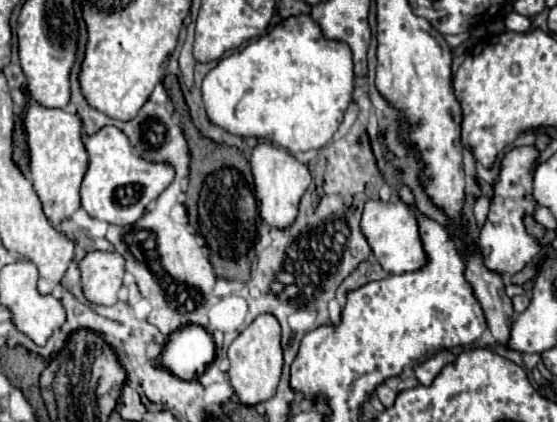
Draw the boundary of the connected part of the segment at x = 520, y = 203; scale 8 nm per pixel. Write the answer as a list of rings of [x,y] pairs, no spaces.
[[[521,145],[505,153],[499,167],[499,179],[493,187],[491,209],[485,225],[479,233],[479,247],[483,251],[483,261],[491,271],[497,273],[517,273],[521,271],[541,249],[539,241],[531,237],[525,229],[525,217],[533,215],[537,201],[533,199],[533,175],[537,169],[539,151],[535,145]]]

